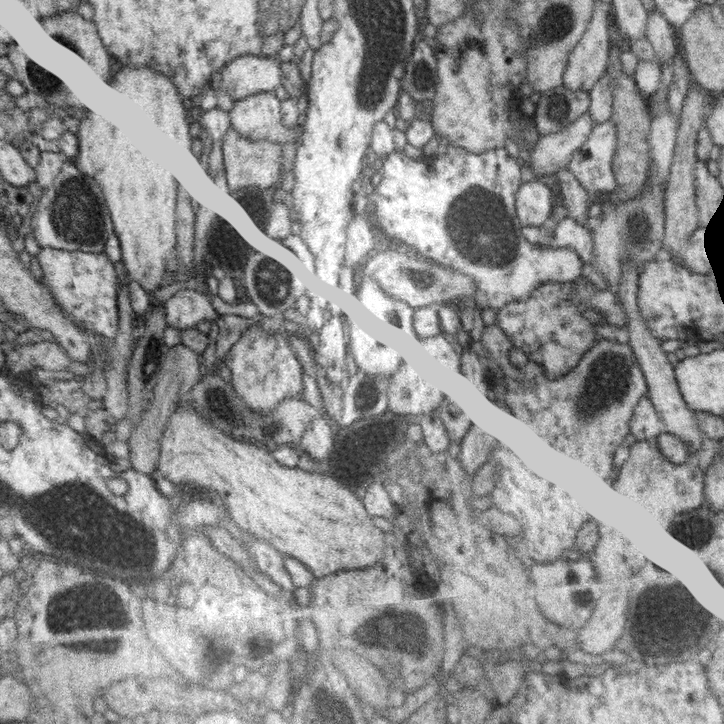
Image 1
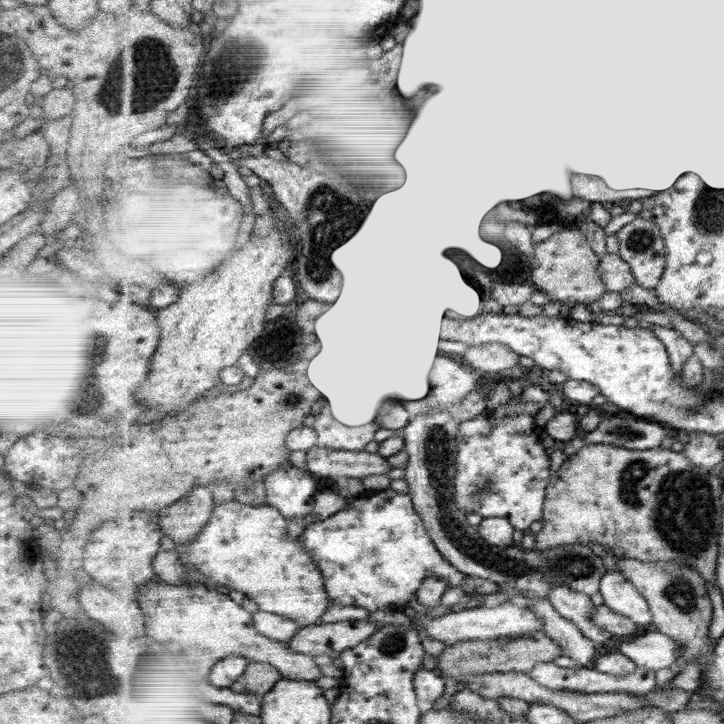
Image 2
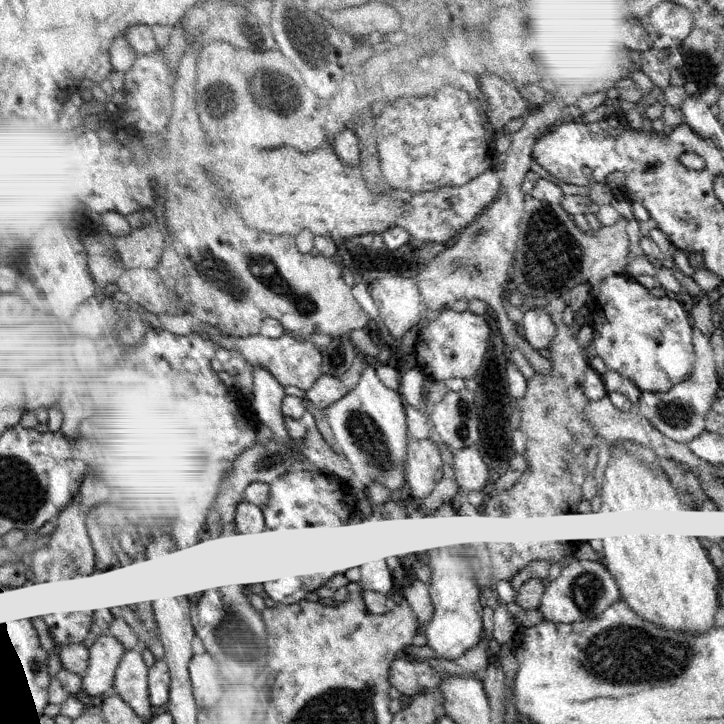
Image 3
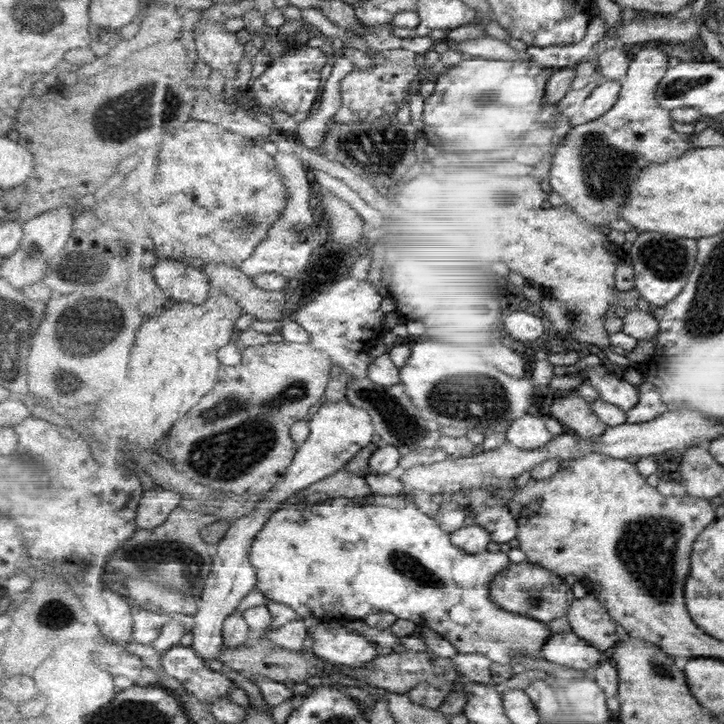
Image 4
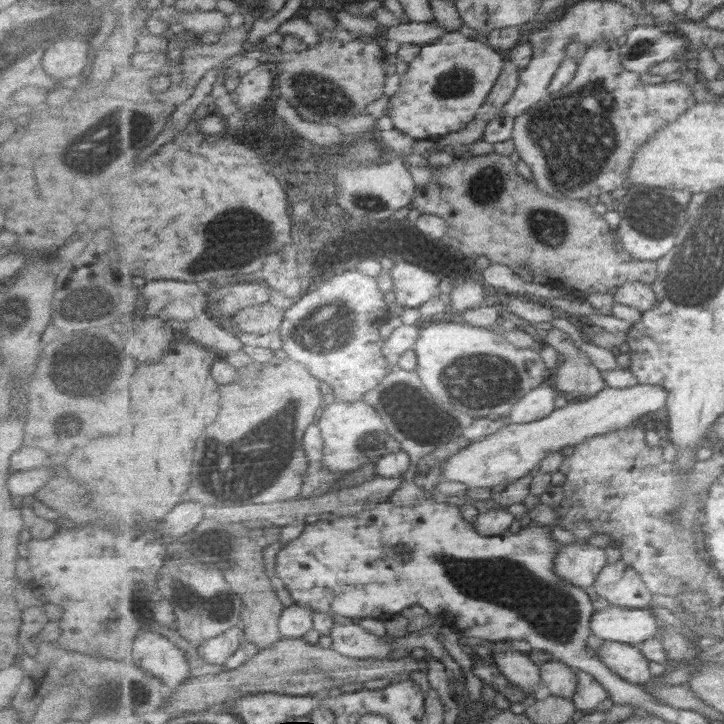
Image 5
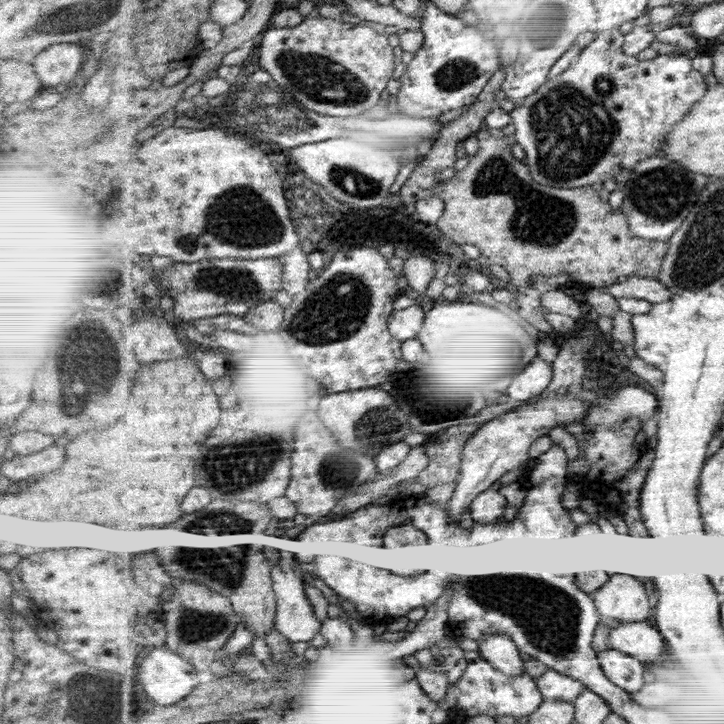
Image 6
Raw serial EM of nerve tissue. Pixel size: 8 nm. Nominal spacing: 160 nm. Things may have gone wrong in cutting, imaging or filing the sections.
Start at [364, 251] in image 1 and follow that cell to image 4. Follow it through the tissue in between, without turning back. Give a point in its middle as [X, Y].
[509, 360]

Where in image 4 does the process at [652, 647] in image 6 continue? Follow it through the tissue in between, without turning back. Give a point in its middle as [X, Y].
[571, 650]

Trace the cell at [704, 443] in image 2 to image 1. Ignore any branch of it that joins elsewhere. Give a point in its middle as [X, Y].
[444, 3]

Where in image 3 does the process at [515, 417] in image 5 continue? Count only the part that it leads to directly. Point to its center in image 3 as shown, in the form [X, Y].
[375, 576]

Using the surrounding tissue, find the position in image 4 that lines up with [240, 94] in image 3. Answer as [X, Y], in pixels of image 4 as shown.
[78, 350]

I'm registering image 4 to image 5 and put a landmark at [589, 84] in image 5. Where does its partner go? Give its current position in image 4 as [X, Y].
[623, 116]

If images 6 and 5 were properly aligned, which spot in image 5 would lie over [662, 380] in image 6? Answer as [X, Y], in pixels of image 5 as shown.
[662, 398]

